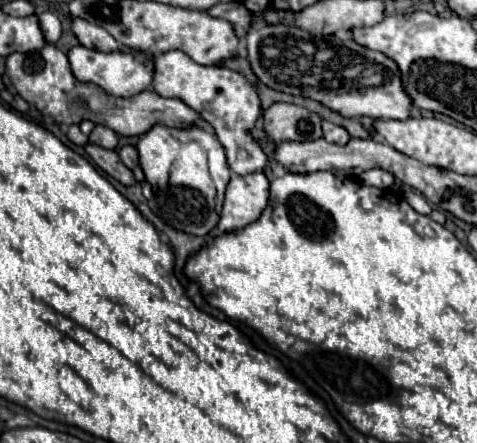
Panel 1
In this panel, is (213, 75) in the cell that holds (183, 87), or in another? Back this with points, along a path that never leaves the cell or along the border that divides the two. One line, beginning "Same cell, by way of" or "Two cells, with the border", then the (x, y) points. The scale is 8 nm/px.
Same cell, by way of (200, 86)

